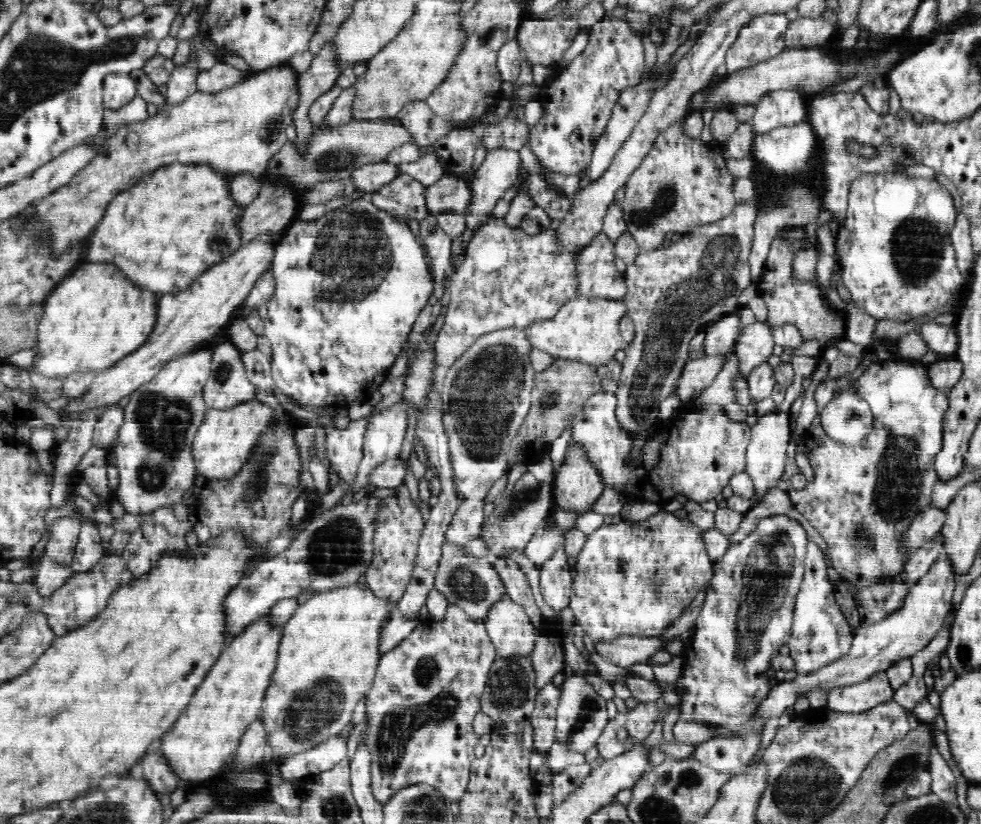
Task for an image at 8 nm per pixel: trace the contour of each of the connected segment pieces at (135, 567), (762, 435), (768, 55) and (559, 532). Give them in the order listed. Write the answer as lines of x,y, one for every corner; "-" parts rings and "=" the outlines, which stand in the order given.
147,522
132,533
121,556
136,576
143,577
159,565
164,555
189,559
193,557
191,550
184,537
173,536
161,524
=
773,411
767,415
762,415
758,418
757,423
750,428
750,440
747,446
747,452
745,455
745,471
750,475
752,481
752,496
748,498
750,502
750,508
758,506
763,502
763,498
768,494
768,491
772,487
778,486
778,480
782,478
782,474
785,473
785,461
786,461
786,448
791,438
791,430
789,426
790,413
784,413
784,411
=
772,13
749,20
728,49
725,62
729,74
751,70
782,55
789,23
785,14
=
555,507
551,514
544,518
544,522
530,536
530,540
524,544
523,552
528,560
534,563
536,570
541,571
543,566
557,552
564,549
566,544
566,533
568,531
560,528
558,520
554,518
554,513
558,511

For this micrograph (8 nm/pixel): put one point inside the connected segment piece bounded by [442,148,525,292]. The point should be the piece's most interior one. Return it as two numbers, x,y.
502,169

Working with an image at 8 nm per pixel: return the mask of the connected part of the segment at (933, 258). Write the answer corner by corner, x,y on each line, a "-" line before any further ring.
905,172
886,173
861,173
850,184
847,192
847,216
842,226
836,229
836,264
840,266
840,282
842,286
850,291
854,304
863,312
874,316
874,318
900,322
910,322
915,318
924,318
928,314
934,314
936,310
947,304
954,292
964,283
964,278
956,264
956,255
951,244
951,230
955,227
958,213
955,211
952,194
940,184
940,182
923,177
908,176

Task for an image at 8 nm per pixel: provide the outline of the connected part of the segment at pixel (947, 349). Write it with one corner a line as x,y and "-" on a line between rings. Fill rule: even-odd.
937,319
926,320
920,330
920,339
924,341
926,350
938,353
943,358
954,357
957,352
958,335
955,327
948,328

